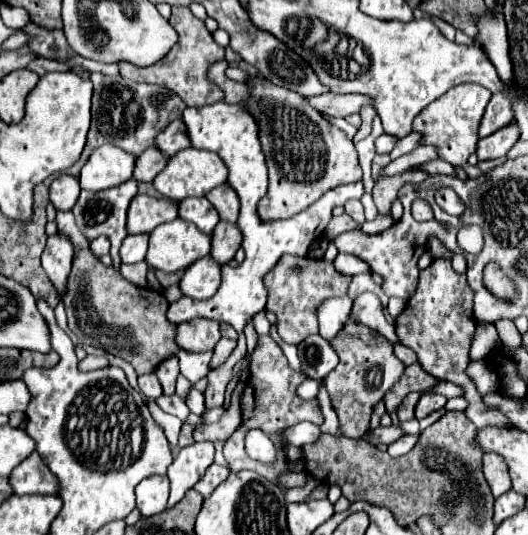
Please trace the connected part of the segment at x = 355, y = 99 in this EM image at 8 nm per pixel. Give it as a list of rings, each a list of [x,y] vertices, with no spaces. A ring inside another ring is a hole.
[[[324,93],[318,97],[308,99],[320,113],[326,113],[330,117],[346,117],[350,113],[358,113],[362,105],[370,103],[372,99],[366,95],[336,95],[336,93]]]

